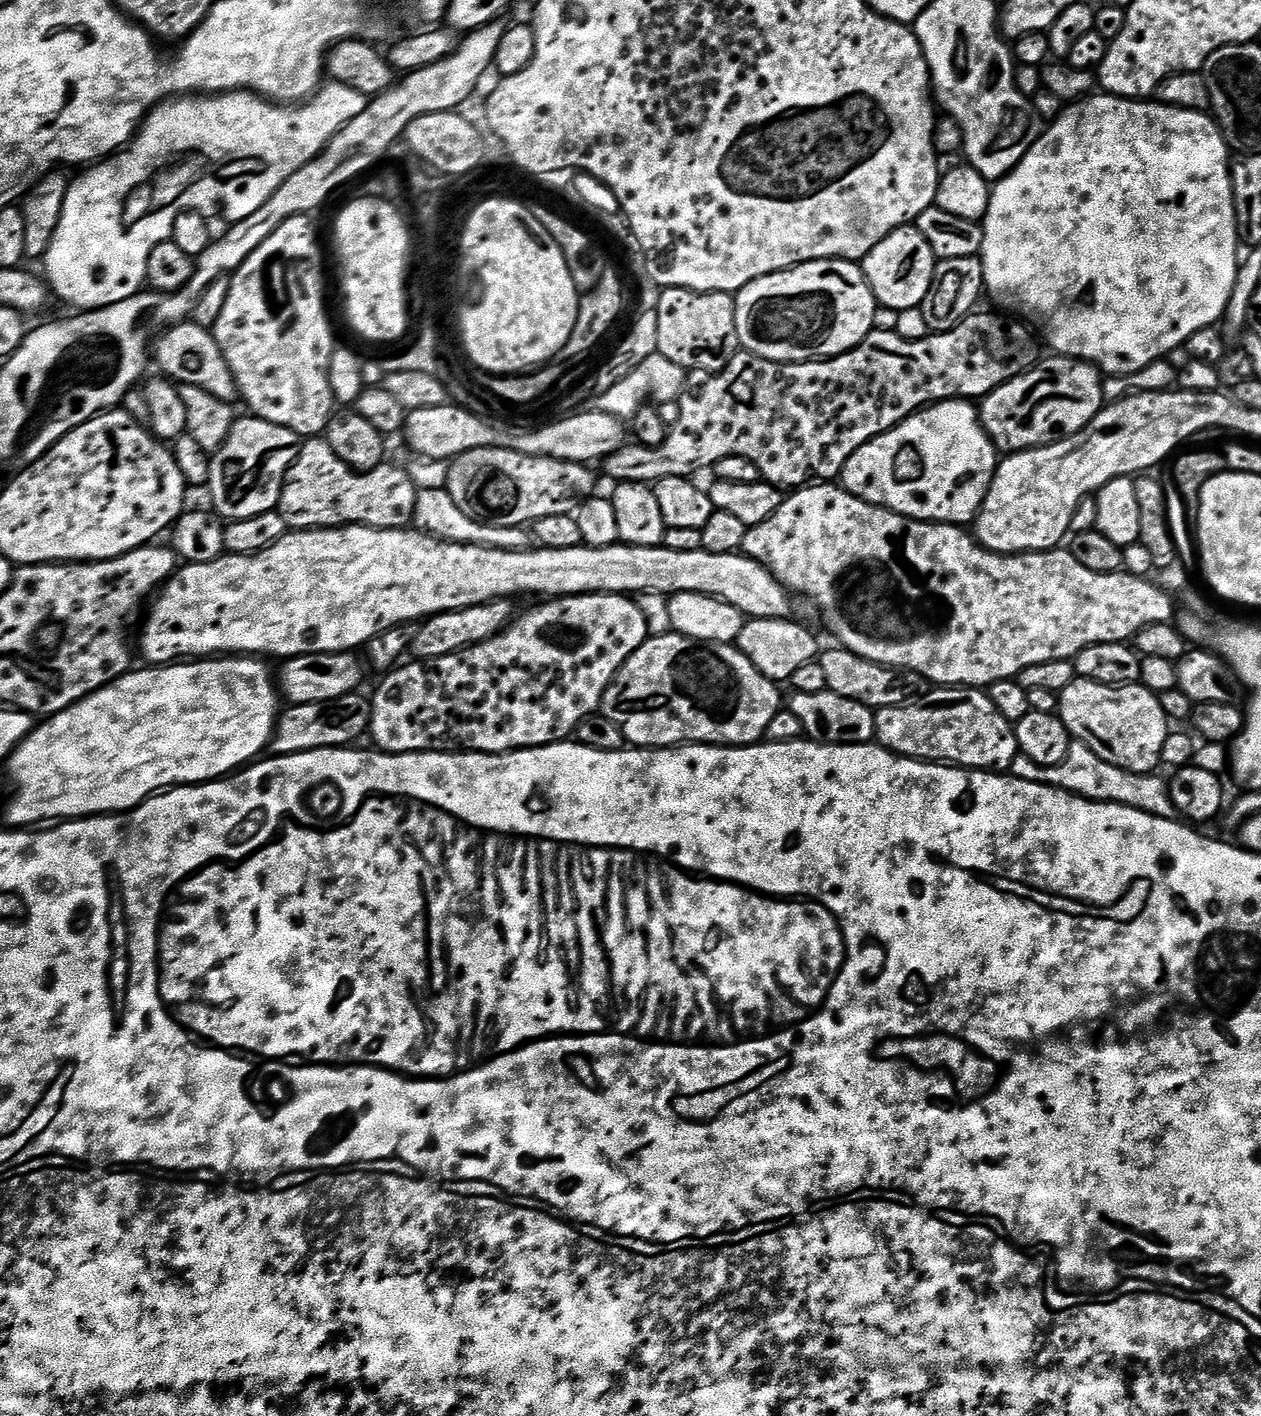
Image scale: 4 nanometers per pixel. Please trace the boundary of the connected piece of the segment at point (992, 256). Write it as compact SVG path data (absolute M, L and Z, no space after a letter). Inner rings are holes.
M1092 94L1069 103L1060 116L1041 131L1022 162L1018 162L1018 166L1007 176L995 181L982 227L984 241L979 257L984 263L987 295L992 295L994 303L1013 308L1018 314L1016 316L1027 321L1033 329L1040 328L1053 353L1087 360L1089 364L1095 364L1105 377L1134 374L1181 347L1190 334L1213 327L1228 309L1242 259L1242 241L1236 225L1232 193L1230 149L1220 133L1220 125L1208 112L1182 110L1148 98L1126 100L1122 96Z

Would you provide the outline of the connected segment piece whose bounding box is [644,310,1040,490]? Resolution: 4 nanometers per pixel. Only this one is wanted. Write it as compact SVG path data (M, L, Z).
M973 311L972 315L967 316L959 326L950 329L948 332L929 334L929 336L921 340L907 340L899 336L895 331L873 330L857 348L851 348L851 350L844 352L840 356L834 356L826 360L807 360L801 364L783 364L782 362L774 362L761 356L755 356L752 352L743 350L737 352L727 368L709 375L705 379L708 381L697 392L685 390L681 393L678 399L680 413L677 414L676 421L674 419L671 421L668 437L661 442L659 448L650 448L650 466L646 469L644 483L651 486L662 478L670 478L674 473L677 476L692 478L697 475L695 472L700 472L703 468L715 469L716 464L722 462L722 458L730 458L731 456L746 458L750 462L754 462L754 466L758 466L760 471L760 479L764 483L773 484L775 488L781 490L795 490L813 482L835 481L839 477L840 471L846 466L850 454L854 454L854 450L866 446L866 442L870 442L875 436L880 436L882 433L890 431L891 428L897 428L907 416L914 415L921 408L939 404L942 400L979 401L981 398L990 395L998 386L1010 382L1013 378L1020 376L1021 373L1028 371L1029 368L1036 366L1040 354L1038 354L1038 346L1034 340L1035 335L1027 325L1016 320L1013 320L1014 322L1003 320L1000 316L991 316L988 312L980 311Z

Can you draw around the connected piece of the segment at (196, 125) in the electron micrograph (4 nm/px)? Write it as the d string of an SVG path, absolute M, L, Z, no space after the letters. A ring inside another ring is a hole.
M328 82L317 91L316 95L295 105L281 106L275 102L269 102L256 95L255 92L241 90L238 92L221 92L219 94L200 94L195 98L173 98L163 104L156 105L144 118L140 125L139 132L132 137L131 144L127 148L121 148L115 156L101 160L89 167L77 180L73 179L68 185L68 193L65 196L65 204L62 206L61 218L54 230L52 241L49 244L48 252L45 253L42 261L44 263L44 276L51 295L73 304L76 310L91 310L94 308L105 308L114 306L131 296L137 296L145 287L148 275L146 274L146 262L150 262L150 250L159 244L167 244L172 239L174 230L174 218L183 212L197 212L209 218L221 216L224 222L236 224L242 218L250 218L254 210L259 210L270 202L270 194L286 182L286 178L298 174L302 166L306 166L314 157L319 156L328 143L340 133L362 110L366 110L369 97L358 94L358 90L350 90L350 86L342 86L335 82Z

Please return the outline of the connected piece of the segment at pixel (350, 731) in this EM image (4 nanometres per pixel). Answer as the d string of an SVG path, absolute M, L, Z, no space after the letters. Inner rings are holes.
M351 692L330 702L310 702L285 707L279 713L276 731L272 733L270 752L272 756L289 756L323 748L342 748L351 745L352 740L365 739L370 726L372 702L367 695Z

